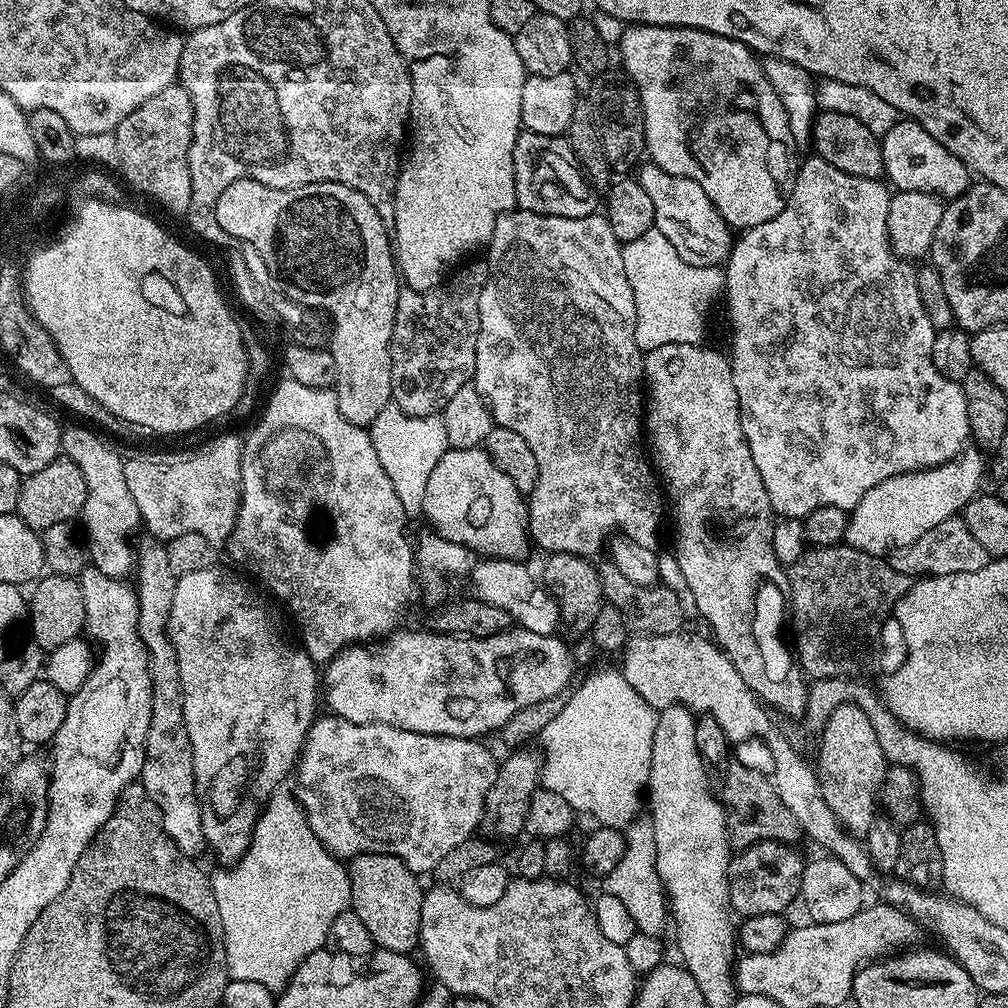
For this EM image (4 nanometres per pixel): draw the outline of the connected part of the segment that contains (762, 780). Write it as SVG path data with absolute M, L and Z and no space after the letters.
M748 764L727 765L728 773L724 776L724 796L722 803L728 814L728 843L733 849L748 848L763 840L778 840L782 844L795 845L802 833L794 814L786 810L778 790L767 775Z

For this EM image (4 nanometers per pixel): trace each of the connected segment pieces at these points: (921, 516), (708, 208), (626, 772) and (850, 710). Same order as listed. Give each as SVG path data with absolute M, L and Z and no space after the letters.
M968 446L955 460L878 482L878 486L866 490L862 502L851 509L844 543L859 552L887 557L888 553L922 538L926 530L934 530L938 522L960 516L981 491L984 476L986 480L986 456L984 460L983 455L983 451Z
M651 162L645 163L639 172L642 190L646 190L646 195L654 206L654 226L667 238L670 246L678 250L678 258L682 258L682 262L690 262L690 266L710 268L723 265L732 250L734 232L722 214L718 214L706 190L702 190L702 186L690 178L666 174L666 170Z
M598 668L582 682L580 689L569 695L558 718L550 722L538 737L542 753L542 784L554 794L562 794L570 802L573 813L584 812L596 818L603 827L625 829L639 815L642 795L647 789L653 764L654 730L657 711L628 682L621 671Z
M847 703L836 705L824 727L819 729L818 736L820 736L820 749L816 752L814 767L816 776L820 780L822 798L826 798L826 806L834 810L834 818L838 818L838 822L846 832L857 838L867 837L878 815L880 787L890 767L888 759L882 754L882 746L878 746L878 734L874 734L870 718L862 714L860 707L857 704Z

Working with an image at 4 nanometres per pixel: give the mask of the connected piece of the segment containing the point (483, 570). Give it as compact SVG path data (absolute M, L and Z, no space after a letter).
M477 559L470 573L471 595L482 602L490 602L490 606L506 610L506 614L510 614L512 621L519 627L534 630L534 634L553 635L561 627L560 603L541 583L537 573L535 576L526 565L527 563L518 560Z

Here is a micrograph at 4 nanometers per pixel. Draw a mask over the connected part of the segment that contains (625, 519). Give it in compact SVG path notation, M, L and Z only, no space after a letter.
M513 210L511 212L504 212L498 218L498 222L494 226L494 234L486 245L486 253L487 252L488 265L486 265L486 271L488 273L488 281L485 282L484 289L480 292L480 301L478 302L480 333L478 334L478 346L476 347L476 374L474 383L476 389L482 394L484 401L487 402L493 421L495 421L499 427L505 428L506 430L514 430L514 434L522 434L522 438L526 438L526 442L530 446L530 451L534 453L534 458L538 458L538 482L534 486L534 490L527 497L528 535L531 543L535 545L535 547L537 544L538 547L545 548L545 553L548 554L561 552L562 554L578 554L579 556L596 558L596 555L598 555L603 548L605 551L610 537L613 534L621 532L623 535L630 537L634 542L638 542L647 548L655 549L657 547L656 539L660 536L660 515L662 515L663 512L665 515L666 512L666 500L662 495L661 481L658 479L657 473L654 471L653 465L646 455L646 444L642 439L642 417L646 412L646 396L642 391L642 385L644 384L644 352L638 346L634 334L634 328L636 326L634 290L630 290L630 282L626 278L626 270L622 266L622 241L614 234L614 230L610 230L610 222L608 221L607 215L604 214L593 214L583 216L582 218L562 218L561 216L543 216L542 214L534 214L533 212Z

